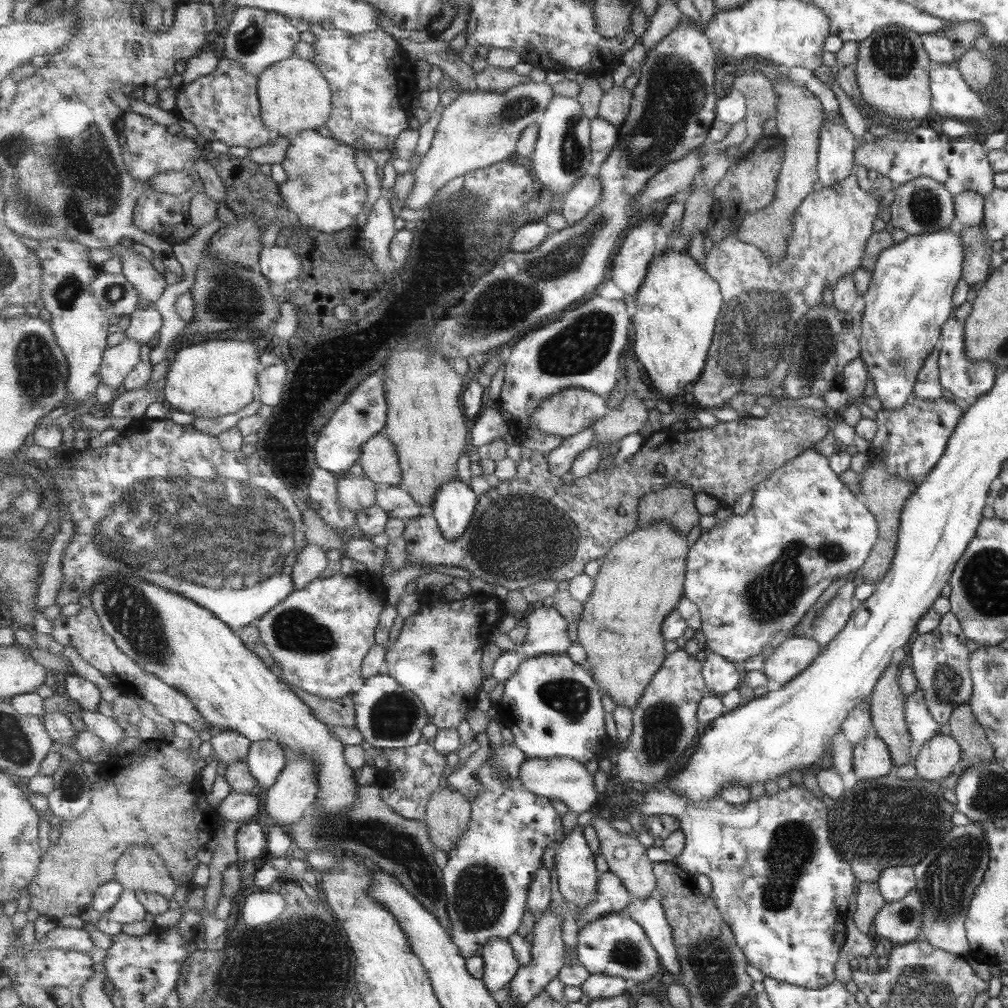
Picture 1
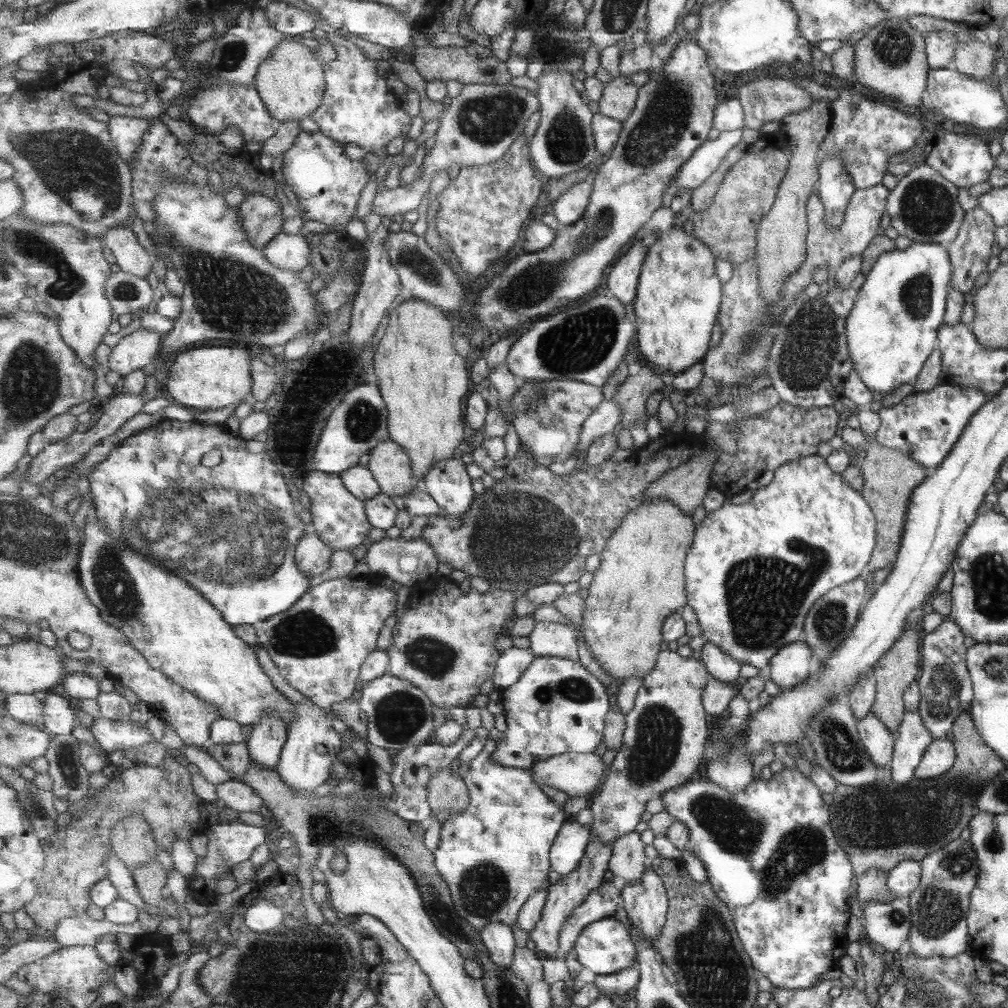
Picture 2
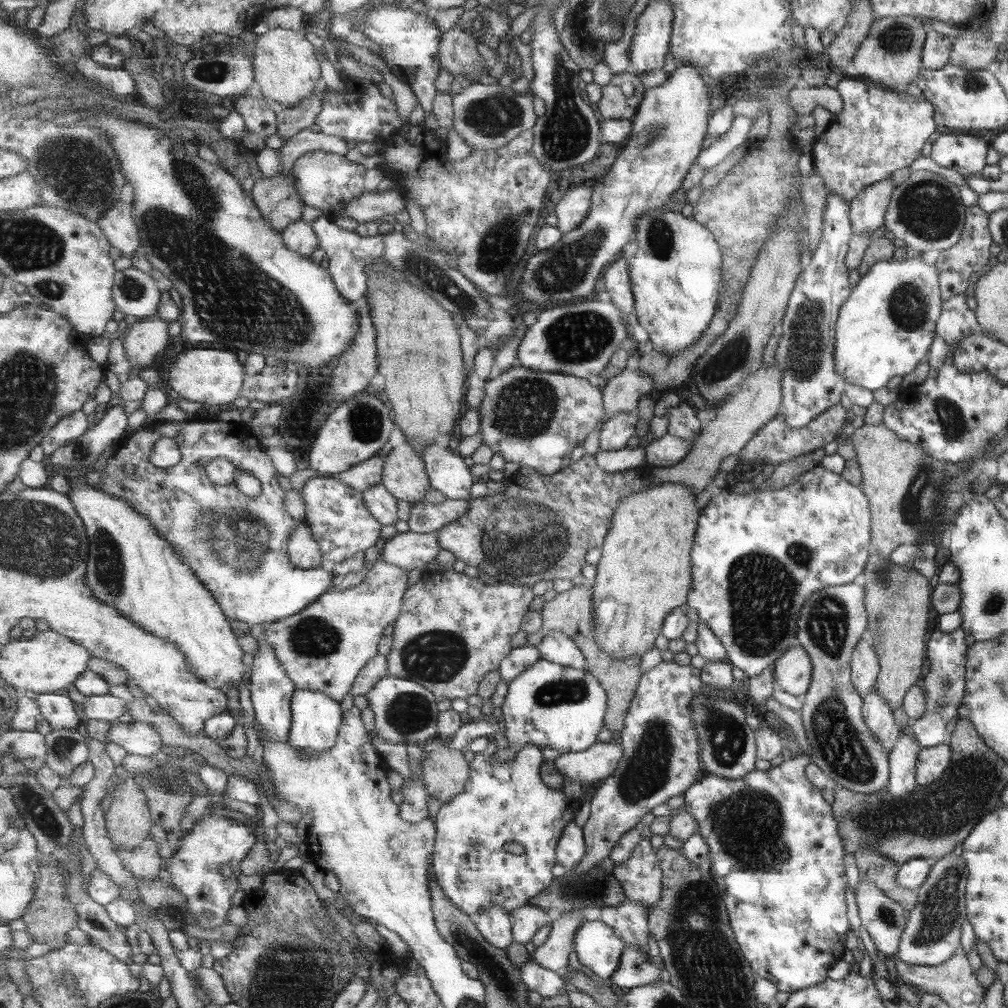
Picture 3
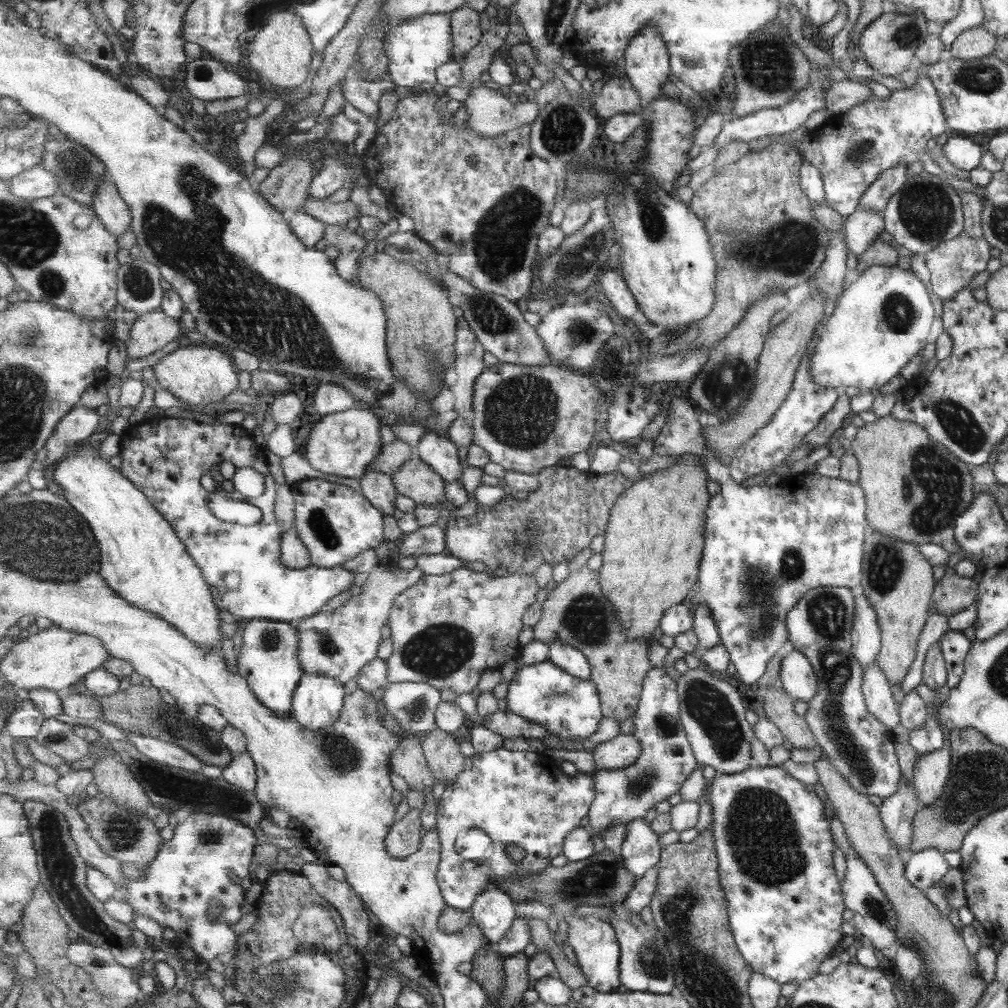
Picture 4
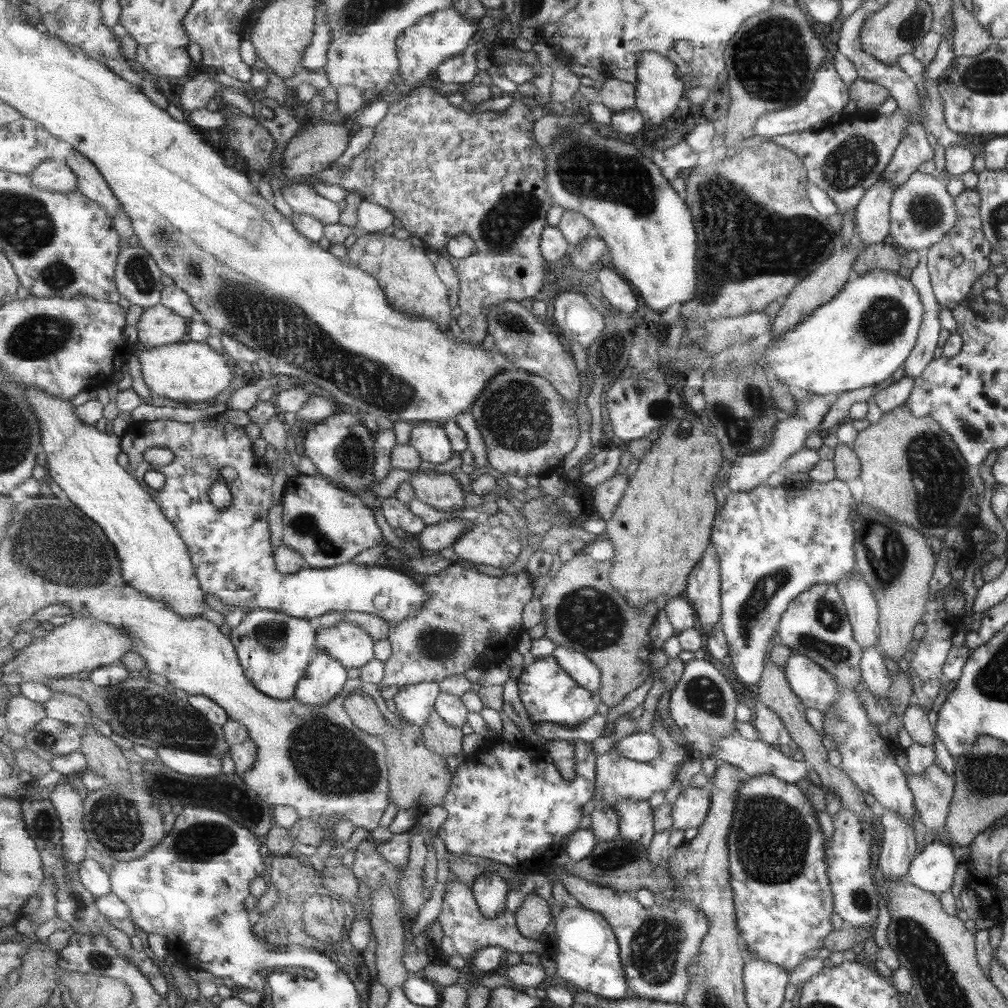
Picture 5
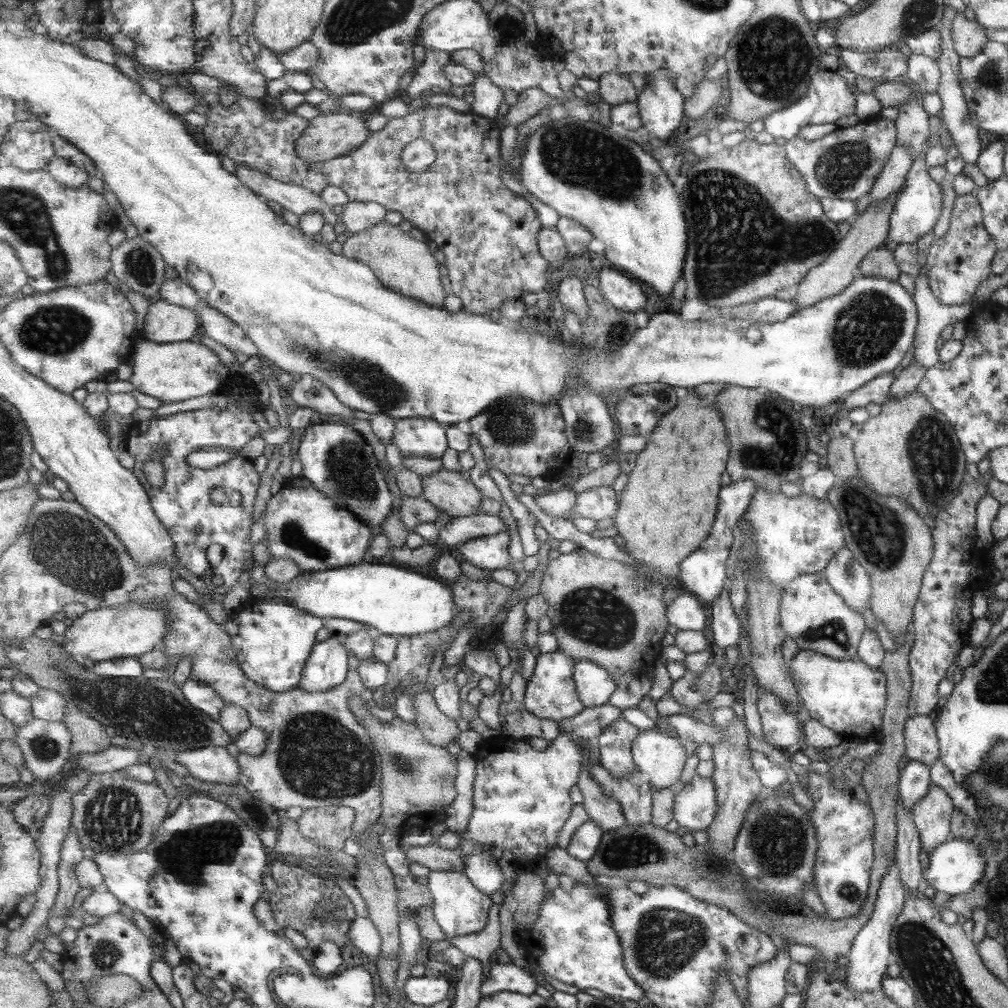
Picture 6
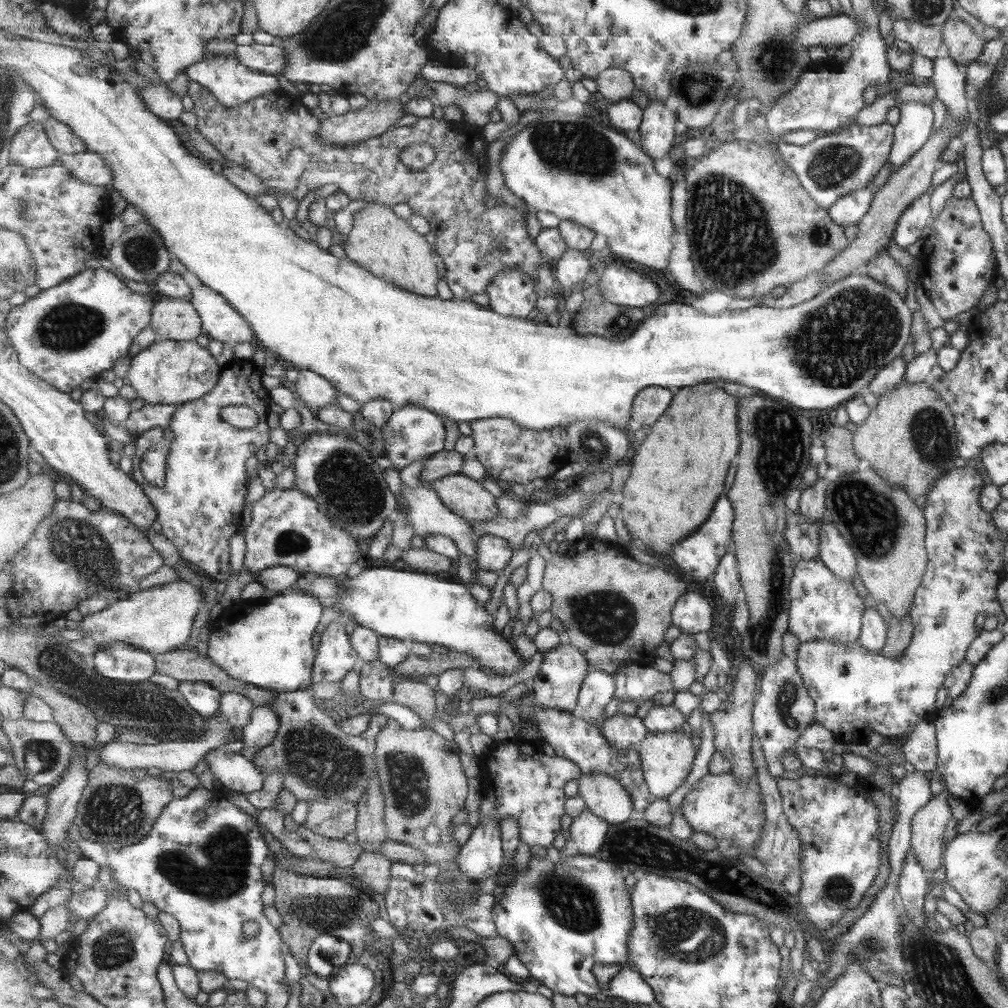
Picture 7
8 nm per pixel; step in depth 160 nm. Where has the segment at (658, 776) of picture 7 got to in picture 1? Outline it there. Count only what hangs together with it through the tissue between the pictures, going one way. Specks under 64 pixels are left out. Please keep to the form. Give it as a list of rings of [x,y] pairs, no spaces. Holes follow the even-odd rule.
[[[529,758],[520,766],[520,781],[522,785],[533,794],[563,802],[571,812],[583,814],[589,811],[593,802],[599,799],[599,793],[595,791],[593,775],[582,762],[574,758]]]

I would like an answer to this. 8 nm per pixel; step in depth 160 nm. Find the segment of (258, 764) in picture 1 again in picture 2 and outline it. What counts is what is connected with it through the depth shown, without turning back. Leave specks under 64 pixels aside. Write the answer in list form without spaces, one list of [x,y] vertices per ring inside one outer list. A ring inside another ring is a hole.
[[[268,710],[258,724],[253,724],[247,744],[256,764],[269,770],[276,770],[279,767],[290,734],[288,726],[289,724],[272,710]]]

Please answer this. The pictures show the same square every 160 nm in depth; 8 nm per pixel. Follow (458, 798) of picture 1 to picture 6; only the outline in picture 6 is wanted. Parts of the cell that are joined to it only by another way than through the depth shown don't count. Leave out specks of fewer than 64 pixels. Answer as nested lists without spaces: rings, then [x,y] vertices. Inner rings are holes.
[[[433,690],[423,691],[415,695],[414,699],[417,707],[415,724],[427,741],[443,748],[447,748],[451,742],[458,742],[461,730],[457,722],[439,708]]]

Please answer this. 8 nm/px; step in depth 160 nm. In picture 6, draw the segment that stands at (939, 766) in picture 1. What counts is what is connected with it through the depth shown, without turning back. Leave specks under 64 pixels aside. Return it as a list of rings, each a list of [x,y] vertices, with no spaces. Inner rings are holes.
[[[930,783],[925,794],[910,806],[914,825],[921,838],[920,847],[930,853],[939,844],[944,843],[949,834],[949,821],[954,806],[945,790]]]

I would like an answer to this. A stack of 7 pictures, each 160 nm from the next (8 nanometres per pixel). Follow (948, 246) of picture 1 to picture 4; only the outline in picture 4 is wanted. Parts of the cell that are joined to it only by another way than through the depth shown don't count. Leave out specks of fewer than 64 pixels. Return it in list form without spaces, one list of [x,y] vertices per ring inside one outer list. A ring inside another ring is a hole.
[[[870,266],[859,272],[857,280],[847,285],[830,312],[816,336],[818,340],[811,342],[807,350],[812,354],[812,379],[821,386],[855,386],[862,391],[881,388],[893,376],[897,376],[899,370],[925,346],[925,338],[929,336],[929,326],[933,322],[933,304],[925,286],[909,269],[896,266]]]

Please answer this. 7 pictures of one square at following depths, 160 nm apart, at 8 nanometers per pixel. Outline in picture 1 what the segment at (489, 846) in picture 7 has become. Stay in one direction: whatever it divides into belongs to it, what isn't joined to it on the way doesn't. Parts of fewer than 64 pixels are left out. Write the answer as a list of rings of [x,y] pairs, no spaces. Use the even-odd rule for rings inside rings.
[[[495,937],[481,950],[485,960],[484,982],[491,992],[507,989],[521,966],[515,957],[511,942]]]

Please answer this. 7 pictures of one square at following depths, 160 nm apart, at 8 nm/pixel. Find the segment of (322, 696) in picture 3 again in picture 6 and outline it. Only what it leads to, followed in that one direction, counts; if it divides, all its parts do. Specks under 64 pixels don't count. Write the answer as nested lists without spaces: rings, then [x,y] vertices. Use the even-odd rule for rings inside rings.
[[[338,635],[316,644],[302,672],[299,687],[307,692],[329,692],[343,684],[350,672],[349,653]]]

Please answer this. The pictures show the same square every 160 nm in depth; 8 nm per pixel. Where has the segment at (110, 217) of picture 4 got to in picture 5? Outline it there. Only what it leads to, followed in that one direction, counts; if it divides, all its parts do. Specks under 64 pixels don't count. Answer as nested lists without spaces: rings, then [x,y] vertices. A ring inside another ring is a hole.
[[[73,148],[67,155],[66,162],[78,176],[78,190],[98,202],[111,218],[123,210],[122,202],[90,158]]]

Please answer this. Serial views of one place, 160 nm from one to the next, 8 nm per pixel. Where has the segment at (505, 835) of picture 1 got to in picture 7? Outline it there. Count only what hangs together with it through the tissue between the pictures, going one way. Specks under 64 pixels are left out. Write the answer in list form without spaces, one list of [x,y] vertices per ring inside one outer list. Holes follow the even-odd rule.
[[[531,744],[495,745],[491,752],[479,758],[481,786],[484,788],[480,800],[479,822],[494,818],[503,822],[507,816],[516,818],[519,826],[519,840],[529,846],[553,846],[561,832],[561,820],[565,816],[565,784],[579,781],[582,770],[563,755],[549,756],[541,748]]]

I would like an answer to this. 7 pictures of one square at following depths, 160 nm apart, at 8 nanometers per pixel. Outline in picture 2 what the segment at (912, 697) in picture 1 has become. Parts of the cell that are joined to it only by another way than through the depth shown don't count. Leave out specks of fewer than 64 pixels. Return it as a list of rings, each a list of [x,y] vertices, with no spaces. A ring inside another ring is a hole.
[[[905,711],[901,725],[893,739],[890,779],[907,783],[918,766],[924,748],[932,741],[929,730],[923,726],[918,711]]]

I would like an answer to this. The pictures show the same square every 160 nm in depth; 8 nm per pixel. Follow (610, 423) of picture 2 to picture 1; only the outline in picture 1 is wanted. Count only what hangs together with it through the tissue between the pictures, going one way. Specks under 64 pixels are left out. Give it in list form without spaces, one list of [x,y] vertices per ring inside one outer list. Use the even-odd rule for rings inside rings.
[[[593,426],[583,432],[579,432],[579,434],[575,434],[573,437],[565,439],[565,442],[547,457],[551,474],[561,477],[570,472],[575,458],[581,452],[593,446],[595,438],[597,438],[596,434],[597,432],[595,432]]]

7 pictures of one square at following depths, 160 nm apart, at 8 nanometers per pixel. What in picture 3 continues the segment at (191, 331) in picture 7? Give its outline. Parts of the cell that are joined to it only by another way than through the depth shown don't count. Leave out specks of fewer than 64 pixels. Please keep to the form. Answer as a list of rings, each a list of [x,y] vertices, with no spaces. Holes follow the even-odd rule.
[[[157,314],[132,325],[124,338],[123,349],[131,364],[140,368],[152,366],[155,356],[165,350],[169,340],[169,323]]]

